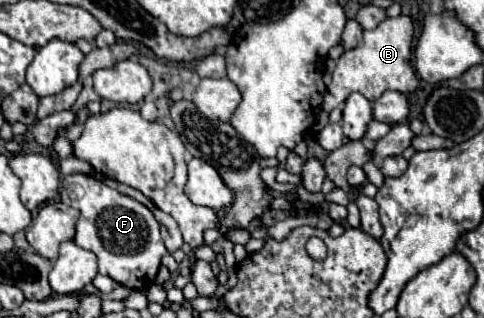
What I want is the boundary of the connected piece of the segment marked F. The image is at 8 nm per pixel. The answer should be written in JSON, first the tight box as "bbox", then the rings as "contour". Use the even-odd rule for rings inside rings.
{"bbox":[60,173,168,289],"contour":[[[82,173],[66,175],[62,179],[60,199],[62,203],[80,211],[74,241],[80,247],[96,253],[102,275],[110,275],[114,281],[130,289],[148,289],[154,285],[160,259],[168,251],[160,239],[158,223],[148,207],[118,193],[116,189],[110,189],[100,179]]]}

